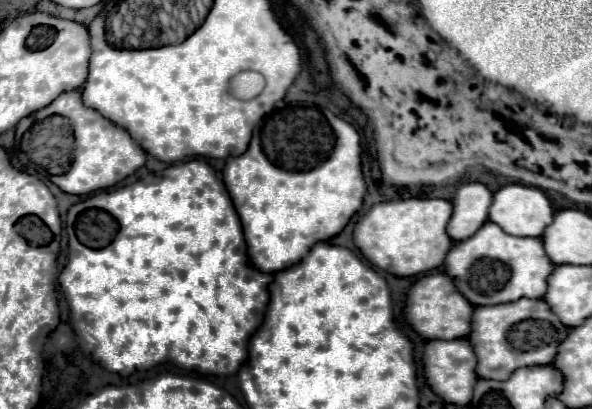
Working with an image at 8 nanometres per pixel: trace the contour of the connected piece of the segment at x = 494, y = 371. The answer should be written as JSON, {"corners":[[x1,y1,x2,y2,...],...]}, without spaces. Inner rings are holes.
{"corners":[[520,298,502,306,476,306,468,342,478,358,476,374,488,380,506,380,516,368,552,364,558,344,566,338,568,328,552,314,544,300]]}

